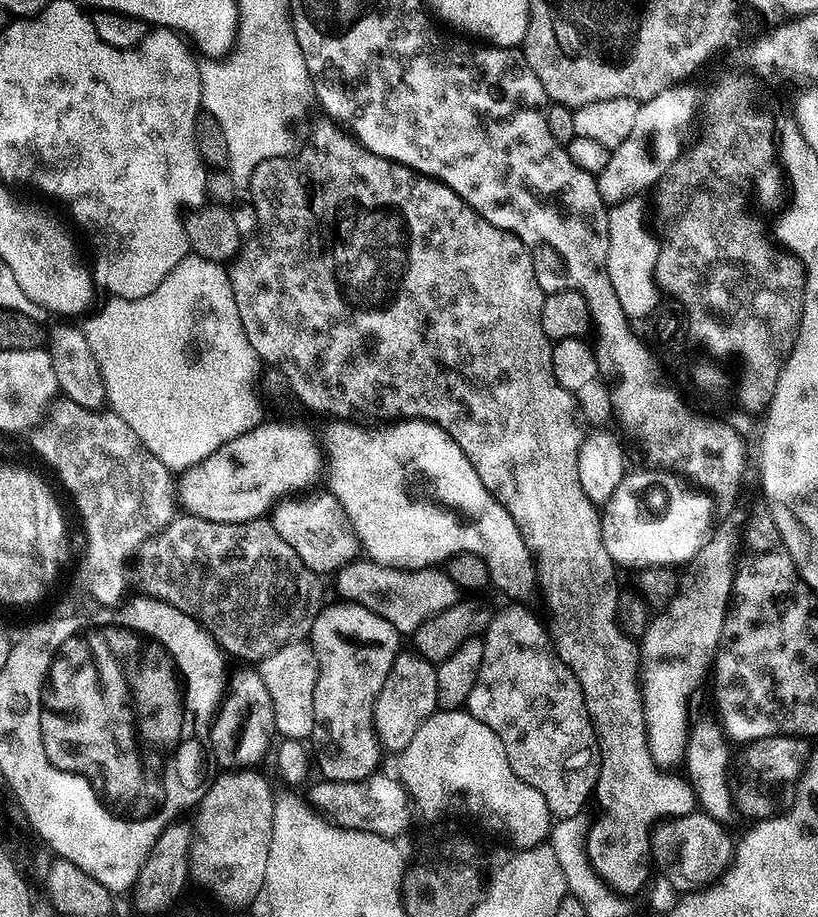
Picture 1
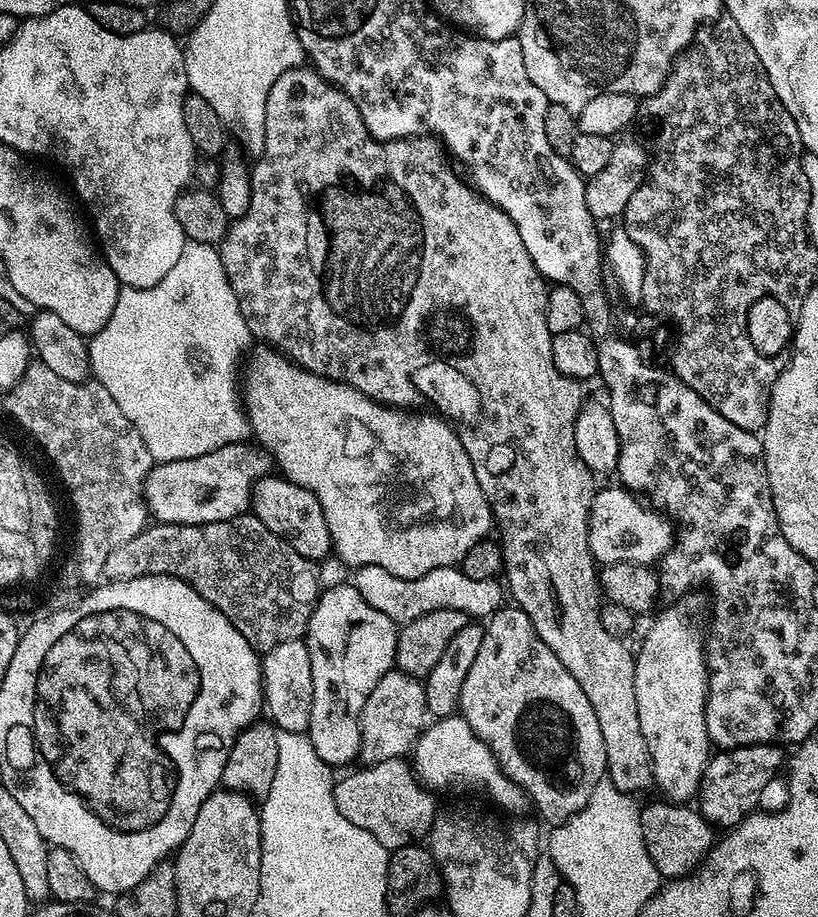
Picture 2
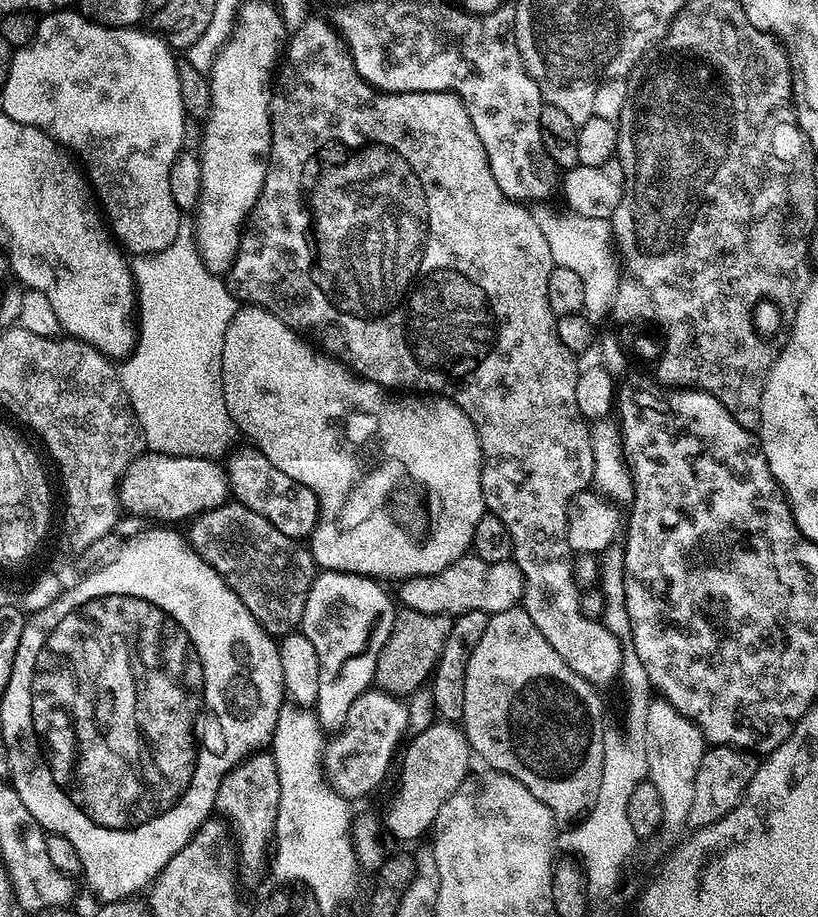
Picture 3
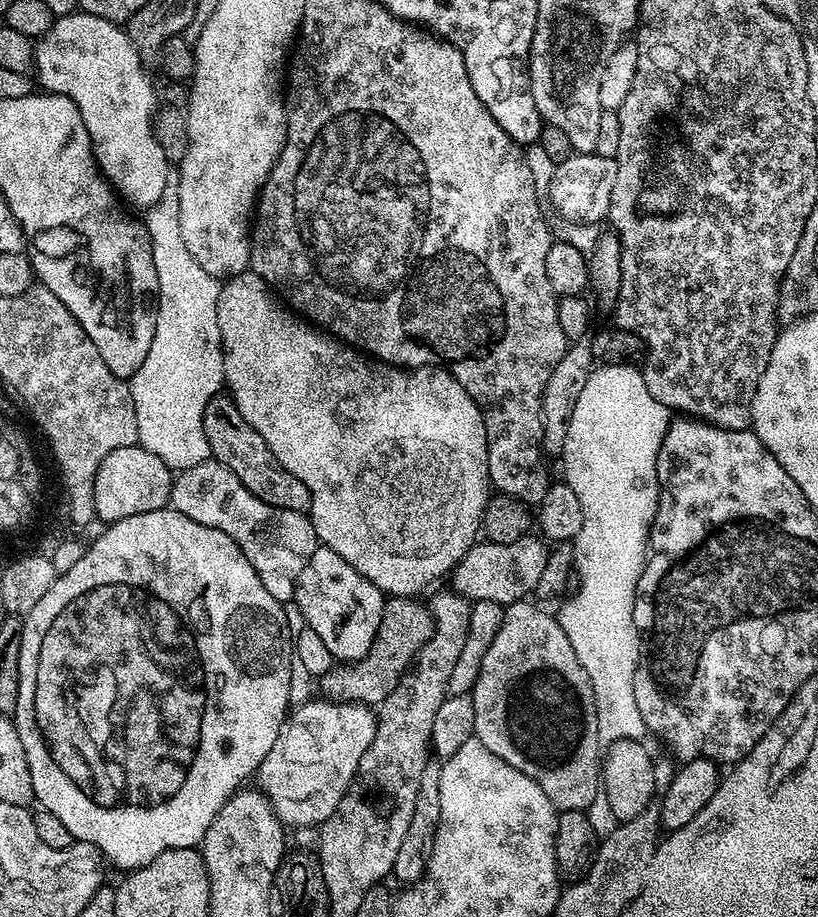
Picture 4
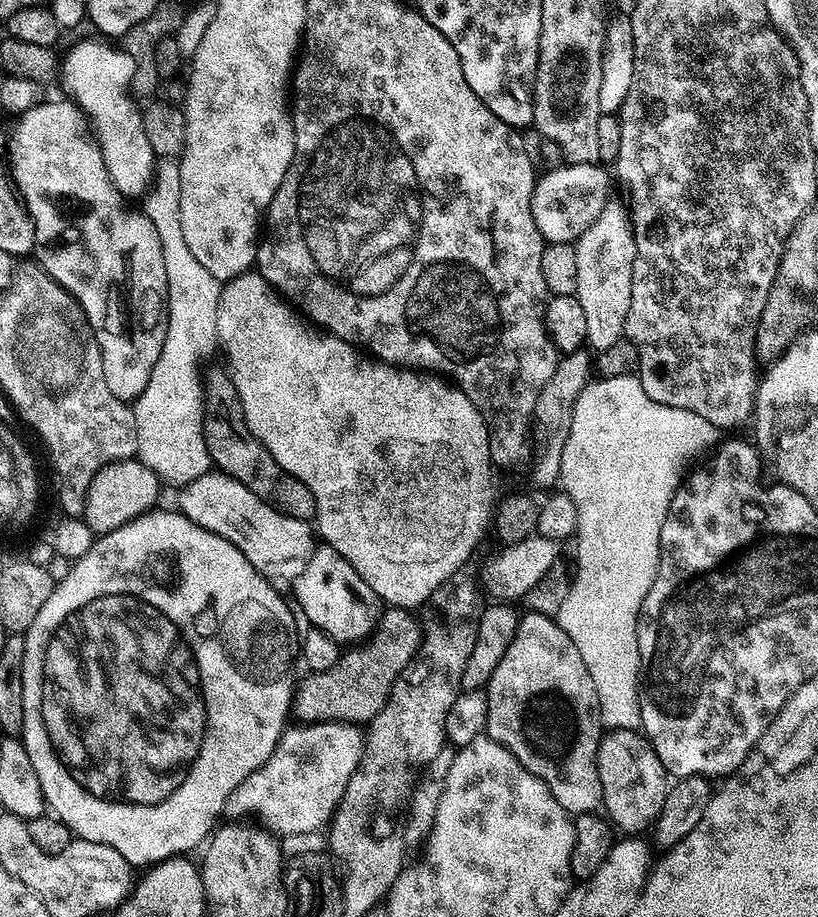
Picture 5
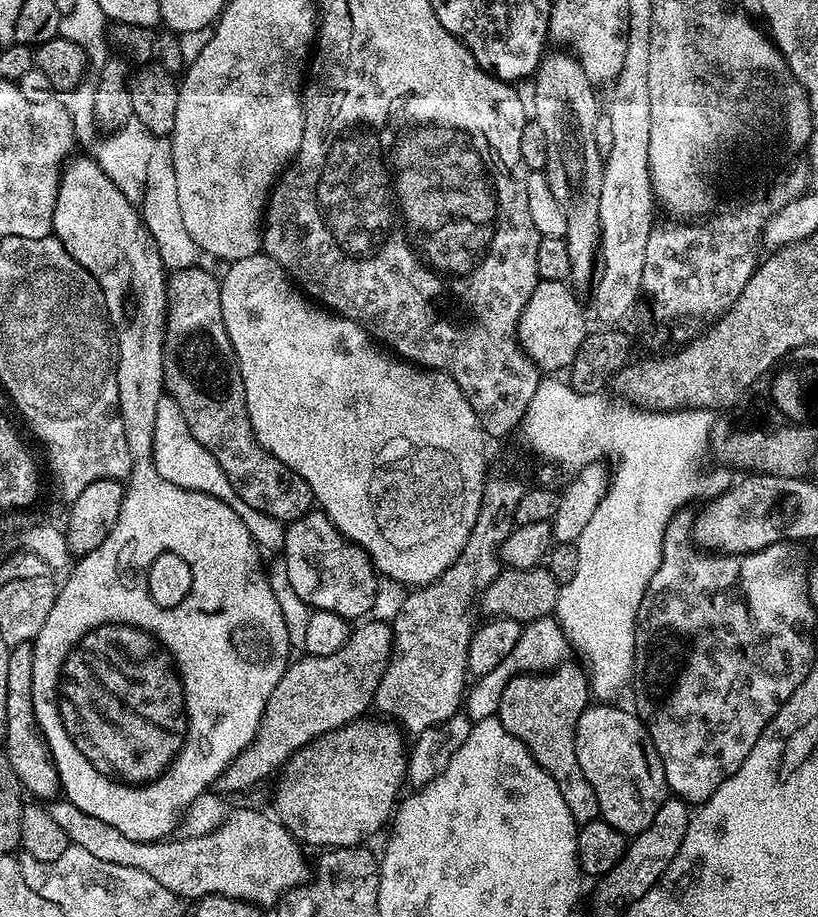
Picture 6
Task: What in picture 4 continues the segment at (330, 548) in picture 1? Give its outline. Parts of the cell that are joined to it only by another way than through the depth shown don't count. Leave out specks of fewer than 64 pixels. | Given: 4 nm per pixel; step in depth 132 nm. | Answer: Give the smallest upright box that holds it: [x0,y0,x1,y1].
[204,395,312,513]

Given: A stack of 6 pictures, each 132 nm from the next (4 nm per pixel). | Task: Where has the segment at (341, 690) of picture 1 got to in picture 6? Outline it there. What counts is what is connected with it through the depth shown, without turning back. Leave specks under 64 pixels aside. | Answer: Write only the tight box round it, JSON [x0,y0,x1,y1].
[282,510,378,622]

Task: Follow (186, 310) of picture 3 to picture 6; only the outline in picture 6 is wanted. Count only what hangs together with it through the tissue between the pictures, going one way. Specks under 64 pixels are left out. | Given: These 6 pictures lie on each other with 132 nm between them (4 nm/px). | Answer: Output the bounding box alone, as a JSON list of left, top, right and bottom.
[138,137,237,505]

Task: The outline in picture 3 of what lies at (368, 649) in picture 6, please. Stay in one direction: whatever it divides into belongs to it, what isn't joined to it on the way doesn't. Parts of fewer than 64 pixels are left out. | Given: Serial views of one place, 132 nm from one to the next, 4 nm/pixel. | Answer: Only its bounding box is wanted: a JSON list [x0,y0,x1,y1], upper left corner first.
[375,607,453,698]

